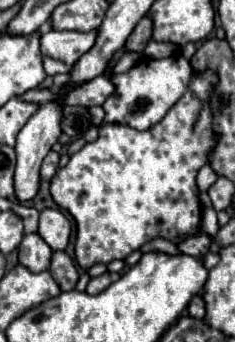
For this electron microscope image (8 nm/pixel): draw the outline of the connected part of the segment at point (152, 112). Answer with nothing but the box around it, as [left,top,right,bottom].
[102,54,192,130]

